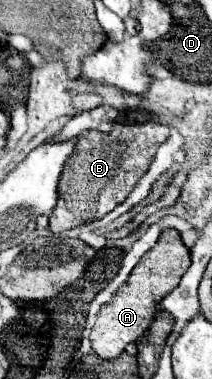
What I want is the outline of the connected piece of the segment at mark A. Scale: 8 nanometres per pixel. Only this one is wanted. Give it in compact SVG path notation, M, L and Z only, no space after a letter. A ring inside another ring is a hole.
M165 228L159 234L157 244L139 260L127 282L117 290L117 294L113 294L111 302L101 306L97 322L91 330L91 346L95 354L103 360L113 360L125 350L129 342L137 342L137 338L143 336L151 326L151 320L157 314L159 300L179 284L181 276L187 272L189 266L191 256L187 246L181 242L179 232L173 228Z

